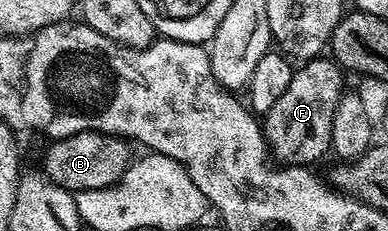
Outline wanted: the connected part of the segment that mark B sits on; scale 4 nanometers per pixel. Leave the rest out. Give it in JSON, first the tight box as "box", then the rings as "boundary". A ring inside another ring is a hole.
{"box":[44,131,135,193],"boundary":[[[81,131],[77,135],[67,135],[64,139],[58,139],[48,145],[50,147],[45,155],[44,172],[49,179],[70,193],[115,186],[135,159],[134,153],[129,152],[130,144],[122,136],[102,135],[99,131]]]}

